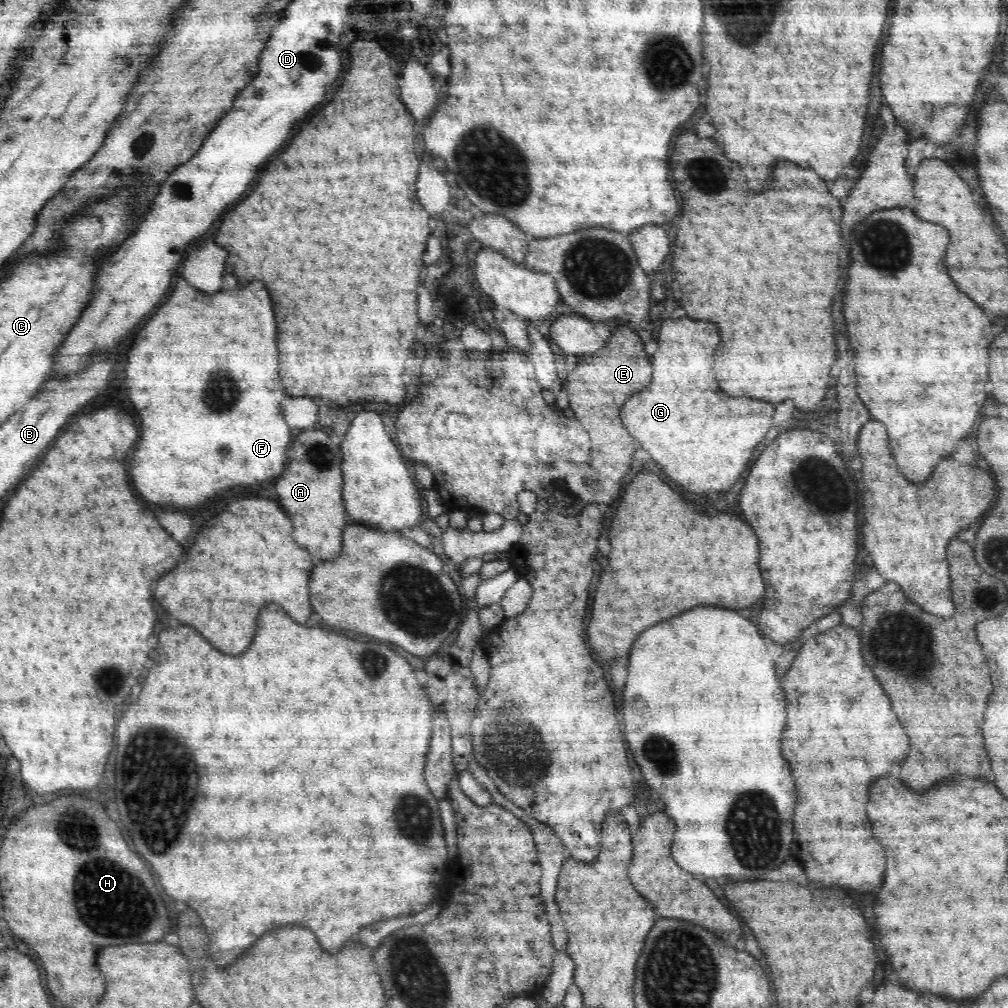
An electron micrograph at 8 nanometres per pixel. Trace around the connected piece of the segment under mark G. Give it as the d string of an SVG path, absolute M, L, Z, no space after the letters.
M694 320L663 321L658 352L654 356L654 374L648 388L626 400L619 411L619 417L626 430L642 444L642 448L652 456L660 470L678 484L684 492L706 494L710 490L722 492L736 484L736 480L748 468L754 448L766 438L774 406L754 398L730 398L718 390L718 376L714 374L714 352L718 346L718 330L708 322Z

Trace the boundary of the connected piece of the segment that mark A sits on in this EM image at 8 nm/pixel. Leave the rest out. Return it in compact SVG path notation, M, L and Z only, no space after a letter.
M314 426L297 432L287 467L276 482L278 502L294 524L296 542L322 560L338 558L342 550L342 532L349 522L342 500L342 451L332 442L333 437Z

